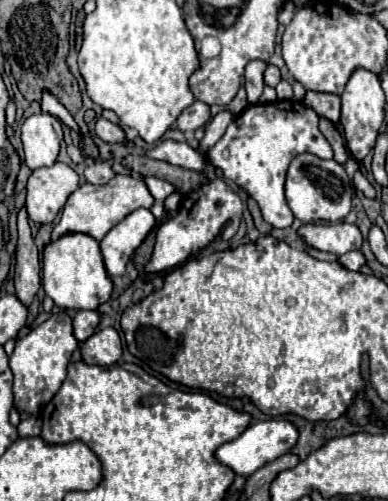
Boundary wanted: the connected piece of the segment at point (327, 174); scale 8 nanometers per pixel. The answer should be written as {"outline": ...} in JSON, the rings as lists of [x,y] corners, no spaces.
{"outline":[[[301,153],[295,155],[289,169],[287,169],[287,181],[285,181],[285,197],[287,203],[297,219],[303,223],[313,223],[313,221],[343,221],[347,213],[351,211],[351,181],[337,161],[329,159],[319,159],[311,153]]]}

